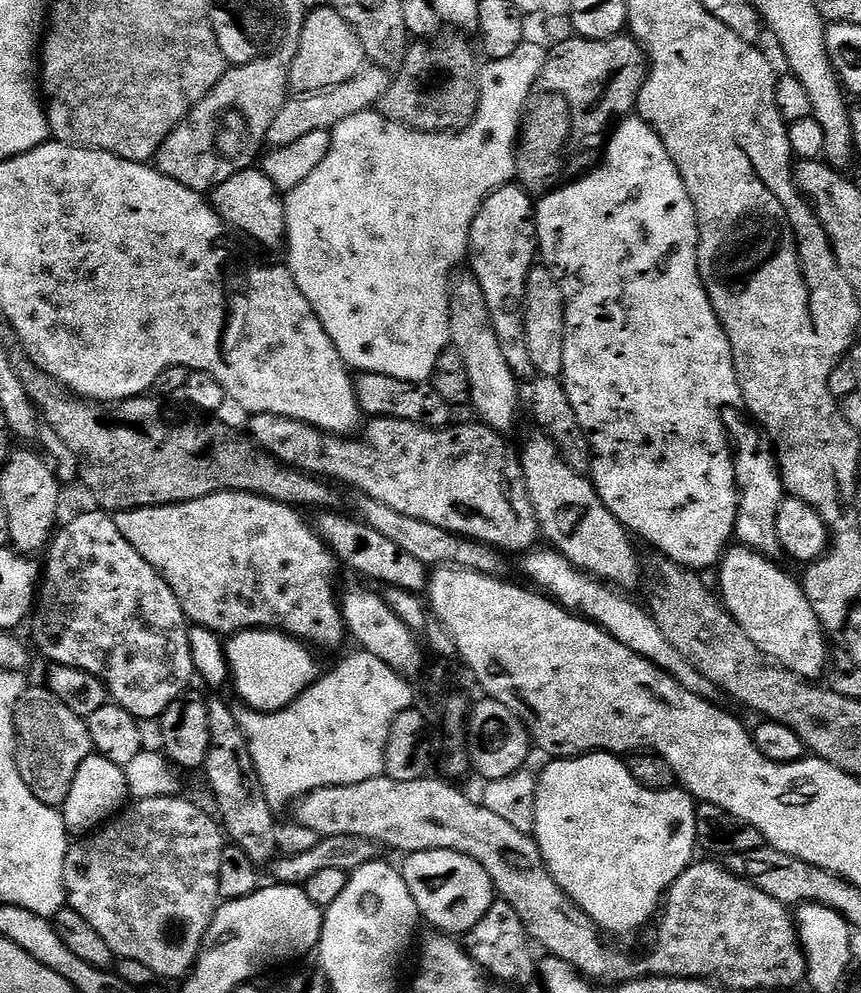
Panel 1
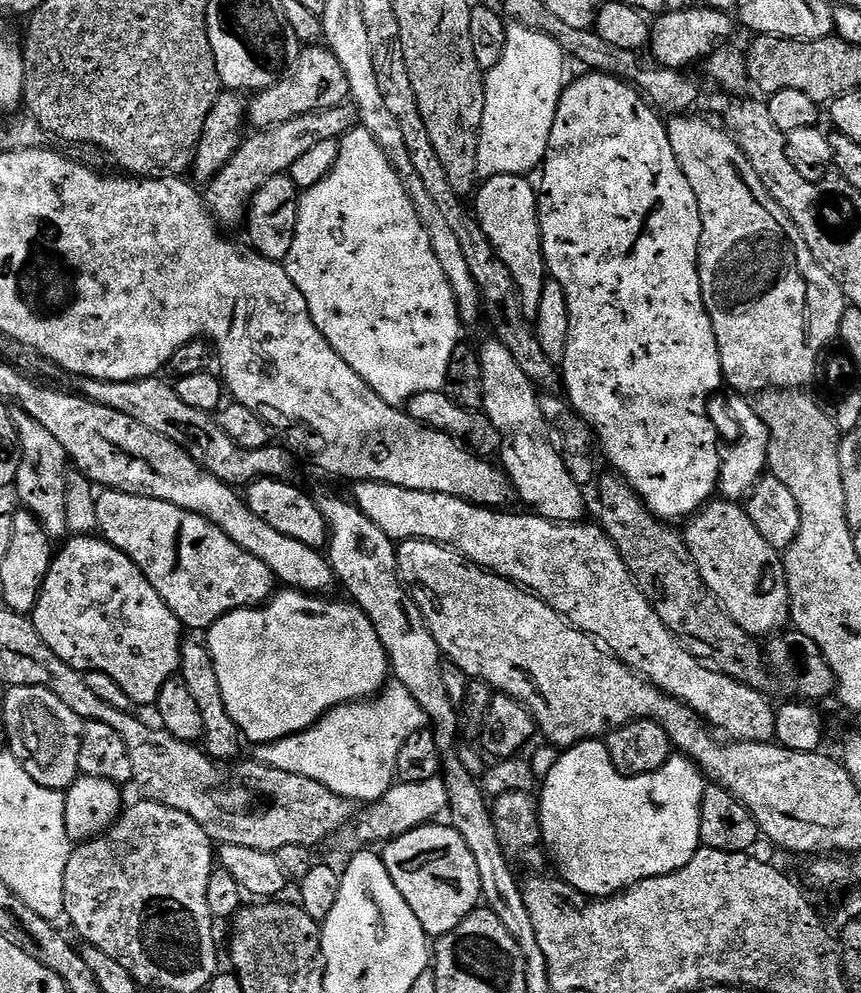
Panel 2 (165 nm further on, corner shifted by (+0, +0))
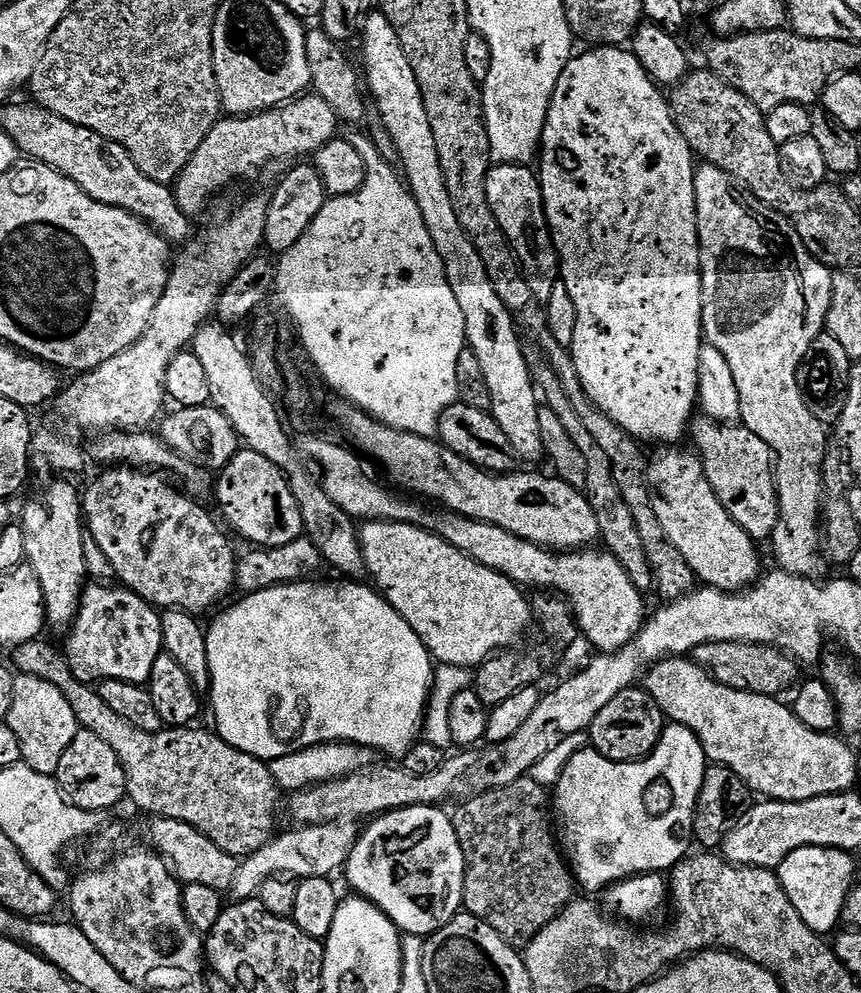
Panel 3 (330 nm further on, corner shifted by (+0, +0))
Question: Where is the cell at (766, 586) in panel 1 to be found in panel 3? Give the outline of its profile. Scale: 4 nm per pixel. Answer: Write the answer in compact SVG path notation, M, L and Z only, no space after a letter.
M668 446L663 450L656 450L646 464L646 479L648 493L654 506L654 514L658 514L658 522L662 522L662 530L666 530L666 538L686 558L690 570L695 574L701 585L709 588L717 588L720 592L742 592L745 588L751 588L762 575L760 569L760 556L756 553L757 541L752 540L726 514L726 506L718 502L718 494L710 486L710 482L704 473L704 466L695 455L687 456L679 452L679 447Z

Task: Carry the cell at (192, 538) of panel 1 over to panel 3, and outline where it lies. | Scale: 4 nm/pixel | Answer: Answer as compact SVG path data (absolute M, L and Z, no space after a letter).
M116 466L104 473L82 492L82 507L86 532L98 542L102 554L110 558L116 580L134 594L160 610L180 608L183 612L208 612L219 600L227 601L236 588L238 556L232 553L232 544L220 533L203 503L185 494L179 487L171 488L165 477L149 474L127 466Z

